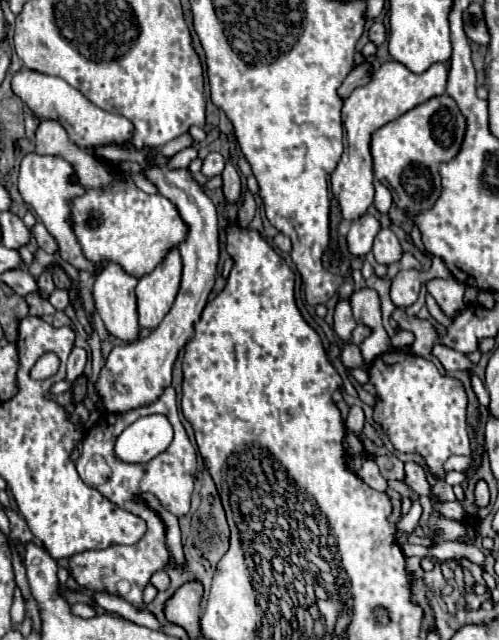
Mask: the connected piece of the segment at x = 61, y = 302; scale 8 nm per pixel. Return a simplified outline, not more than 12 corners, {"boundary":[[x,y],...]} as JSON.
{"boundary":[[56,289],[48,299],[58,311],[70,305],[66,289]]}

